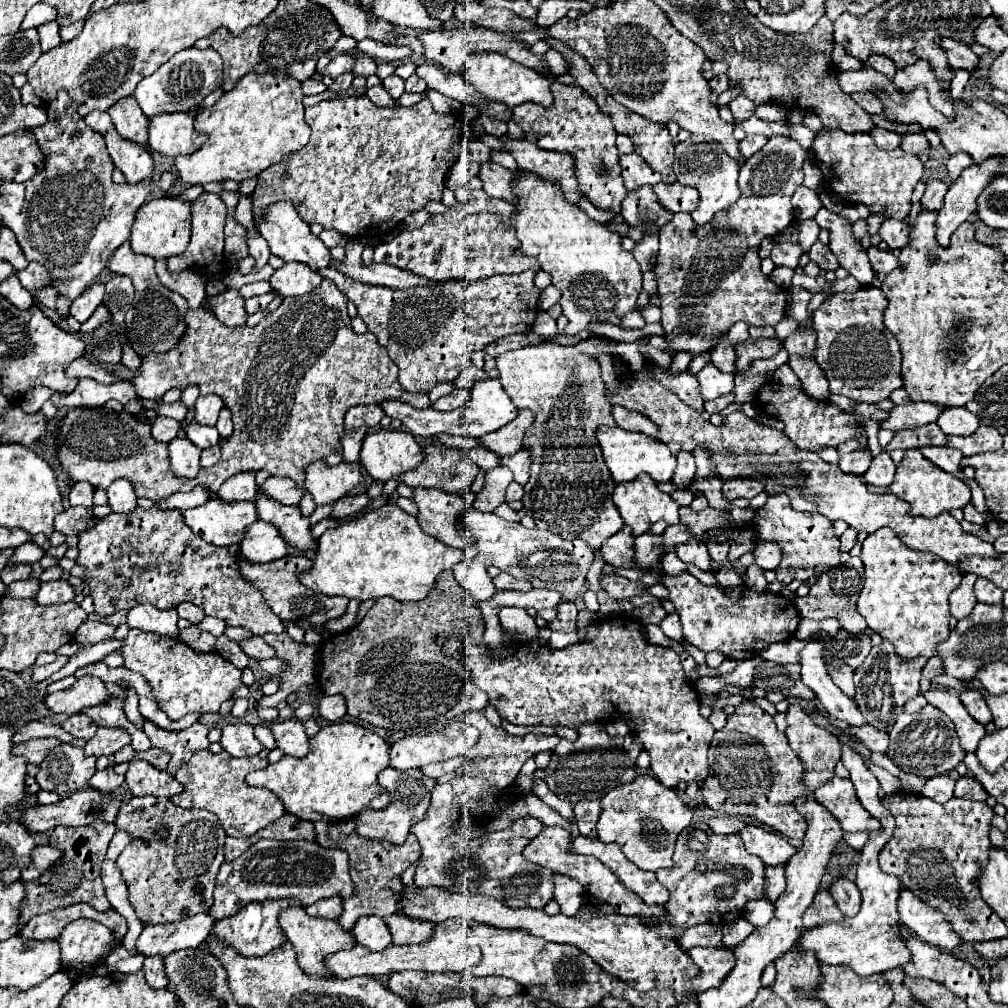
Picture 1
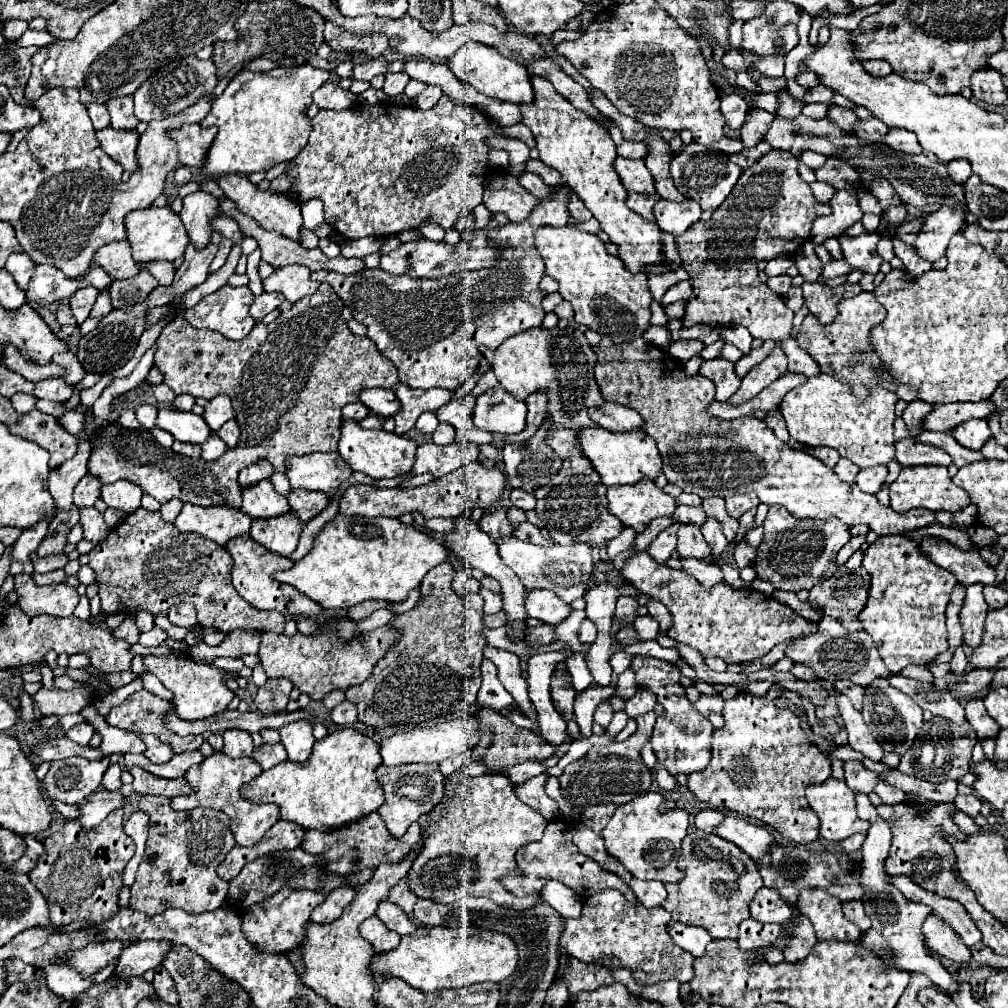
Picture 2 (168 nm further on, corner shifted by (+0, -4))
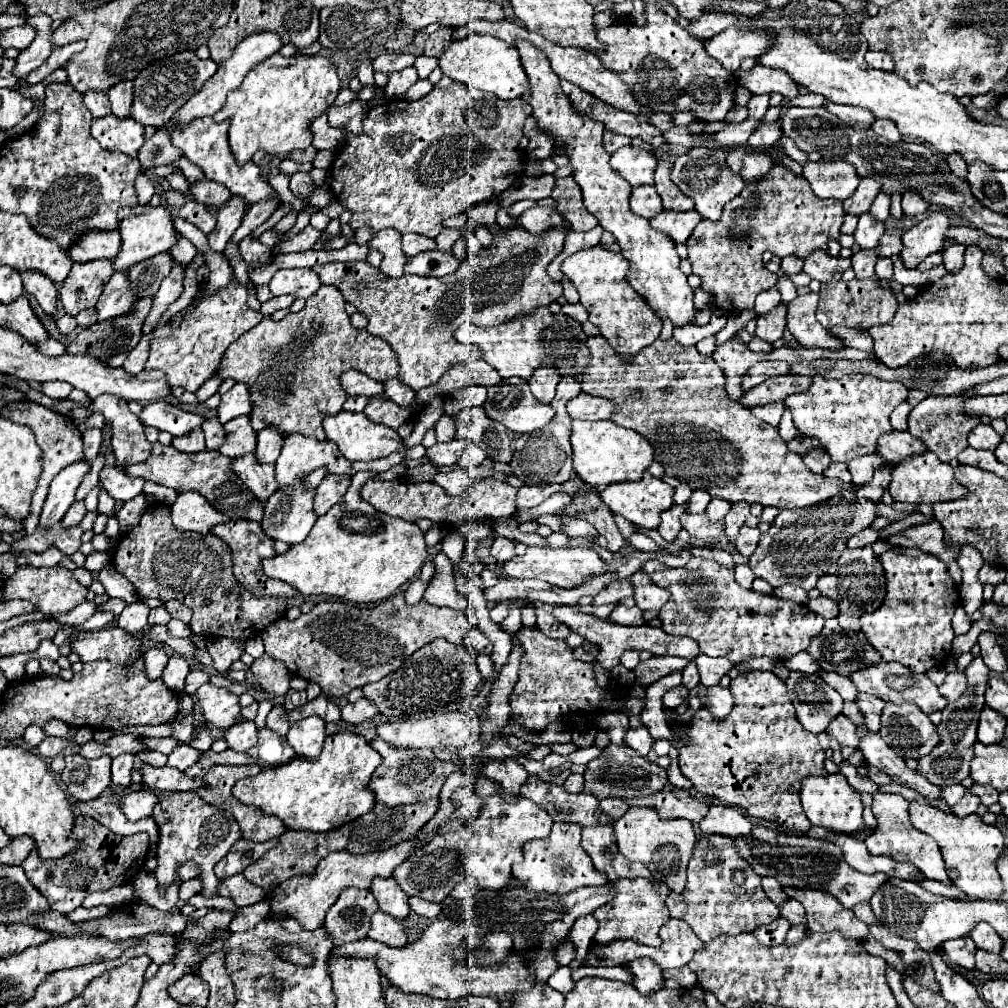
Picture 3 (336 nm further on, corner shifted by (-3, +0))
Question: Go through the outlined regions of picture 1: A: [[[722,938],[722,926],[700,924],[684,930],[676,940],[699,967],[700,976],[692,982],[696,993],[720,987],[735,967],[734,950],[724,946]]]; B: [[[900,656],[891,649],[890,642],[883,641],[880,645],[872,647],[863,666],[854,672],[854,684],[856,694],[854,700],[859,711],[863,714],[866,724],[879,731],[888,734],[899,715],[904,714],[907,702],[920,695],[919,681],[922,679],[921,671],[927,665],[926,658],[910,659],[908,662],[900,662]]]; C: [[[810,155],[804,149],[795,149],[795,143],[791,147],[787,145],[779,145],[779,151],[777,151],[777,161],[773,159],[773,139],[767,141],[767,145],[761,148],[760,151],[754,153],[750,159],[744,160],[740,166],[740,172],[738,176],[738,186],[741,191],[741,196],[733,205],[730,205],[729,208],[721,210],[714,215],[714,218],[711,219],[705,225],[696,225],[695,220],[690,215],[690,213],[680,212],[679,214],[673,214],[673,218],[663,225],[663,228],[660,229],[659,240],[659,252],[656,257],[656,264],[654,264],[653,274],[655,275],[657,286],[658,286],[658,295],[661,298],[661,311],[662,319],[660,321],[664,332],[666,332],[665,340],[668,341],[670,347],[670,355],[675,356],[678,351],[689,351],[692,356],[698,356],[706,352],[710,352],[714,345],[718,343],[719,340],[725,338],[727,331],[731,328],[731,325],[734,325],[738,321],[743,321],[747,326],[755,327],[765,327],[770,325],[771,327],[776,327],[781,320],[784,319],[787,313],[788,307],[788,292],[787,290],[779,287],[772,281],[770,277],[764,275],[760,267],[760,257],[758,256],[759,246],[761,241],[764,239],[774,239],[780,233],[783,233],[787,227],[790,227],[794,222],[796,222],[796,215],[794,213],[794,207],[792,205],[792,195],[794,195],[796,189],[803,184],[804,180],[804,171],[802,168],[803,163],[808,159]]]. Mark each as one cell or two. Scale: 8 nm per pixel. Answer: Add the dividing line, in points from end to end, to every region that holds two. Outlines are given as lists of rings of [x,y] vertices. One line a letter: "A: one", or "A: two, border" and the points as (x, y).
A: two, border (723, 946), (694, 946), (687, 951)
B: one
C: one

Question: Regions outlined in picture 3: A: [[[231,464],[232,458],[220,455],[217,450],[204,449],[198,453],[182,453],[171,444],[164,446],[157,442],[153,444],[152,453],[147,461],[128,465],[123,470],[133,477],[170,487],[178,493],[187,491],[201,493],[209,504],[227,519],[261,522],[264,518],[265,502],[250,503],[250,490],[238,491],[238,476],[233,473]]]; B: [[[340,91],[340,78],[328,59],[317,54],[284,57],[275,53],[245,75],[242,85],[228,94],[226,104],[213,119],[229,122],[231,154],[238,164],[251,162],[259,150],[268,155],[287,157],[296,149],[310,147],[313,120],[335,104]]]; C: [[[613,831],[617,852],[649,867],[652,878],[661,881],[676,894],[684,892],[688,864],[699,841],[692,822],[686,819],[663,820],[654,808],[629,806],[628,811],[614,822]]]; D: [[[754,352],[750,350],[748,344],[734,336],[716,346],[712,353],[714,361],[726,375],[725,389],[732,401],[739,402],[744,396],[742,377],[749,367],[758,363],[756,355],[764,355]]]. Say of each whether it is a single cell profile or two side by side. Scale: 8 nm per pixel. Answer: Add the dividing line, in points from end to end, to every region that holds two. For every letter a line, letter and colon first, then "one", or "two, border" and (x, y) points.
A: one
B: one
C: one
D: one

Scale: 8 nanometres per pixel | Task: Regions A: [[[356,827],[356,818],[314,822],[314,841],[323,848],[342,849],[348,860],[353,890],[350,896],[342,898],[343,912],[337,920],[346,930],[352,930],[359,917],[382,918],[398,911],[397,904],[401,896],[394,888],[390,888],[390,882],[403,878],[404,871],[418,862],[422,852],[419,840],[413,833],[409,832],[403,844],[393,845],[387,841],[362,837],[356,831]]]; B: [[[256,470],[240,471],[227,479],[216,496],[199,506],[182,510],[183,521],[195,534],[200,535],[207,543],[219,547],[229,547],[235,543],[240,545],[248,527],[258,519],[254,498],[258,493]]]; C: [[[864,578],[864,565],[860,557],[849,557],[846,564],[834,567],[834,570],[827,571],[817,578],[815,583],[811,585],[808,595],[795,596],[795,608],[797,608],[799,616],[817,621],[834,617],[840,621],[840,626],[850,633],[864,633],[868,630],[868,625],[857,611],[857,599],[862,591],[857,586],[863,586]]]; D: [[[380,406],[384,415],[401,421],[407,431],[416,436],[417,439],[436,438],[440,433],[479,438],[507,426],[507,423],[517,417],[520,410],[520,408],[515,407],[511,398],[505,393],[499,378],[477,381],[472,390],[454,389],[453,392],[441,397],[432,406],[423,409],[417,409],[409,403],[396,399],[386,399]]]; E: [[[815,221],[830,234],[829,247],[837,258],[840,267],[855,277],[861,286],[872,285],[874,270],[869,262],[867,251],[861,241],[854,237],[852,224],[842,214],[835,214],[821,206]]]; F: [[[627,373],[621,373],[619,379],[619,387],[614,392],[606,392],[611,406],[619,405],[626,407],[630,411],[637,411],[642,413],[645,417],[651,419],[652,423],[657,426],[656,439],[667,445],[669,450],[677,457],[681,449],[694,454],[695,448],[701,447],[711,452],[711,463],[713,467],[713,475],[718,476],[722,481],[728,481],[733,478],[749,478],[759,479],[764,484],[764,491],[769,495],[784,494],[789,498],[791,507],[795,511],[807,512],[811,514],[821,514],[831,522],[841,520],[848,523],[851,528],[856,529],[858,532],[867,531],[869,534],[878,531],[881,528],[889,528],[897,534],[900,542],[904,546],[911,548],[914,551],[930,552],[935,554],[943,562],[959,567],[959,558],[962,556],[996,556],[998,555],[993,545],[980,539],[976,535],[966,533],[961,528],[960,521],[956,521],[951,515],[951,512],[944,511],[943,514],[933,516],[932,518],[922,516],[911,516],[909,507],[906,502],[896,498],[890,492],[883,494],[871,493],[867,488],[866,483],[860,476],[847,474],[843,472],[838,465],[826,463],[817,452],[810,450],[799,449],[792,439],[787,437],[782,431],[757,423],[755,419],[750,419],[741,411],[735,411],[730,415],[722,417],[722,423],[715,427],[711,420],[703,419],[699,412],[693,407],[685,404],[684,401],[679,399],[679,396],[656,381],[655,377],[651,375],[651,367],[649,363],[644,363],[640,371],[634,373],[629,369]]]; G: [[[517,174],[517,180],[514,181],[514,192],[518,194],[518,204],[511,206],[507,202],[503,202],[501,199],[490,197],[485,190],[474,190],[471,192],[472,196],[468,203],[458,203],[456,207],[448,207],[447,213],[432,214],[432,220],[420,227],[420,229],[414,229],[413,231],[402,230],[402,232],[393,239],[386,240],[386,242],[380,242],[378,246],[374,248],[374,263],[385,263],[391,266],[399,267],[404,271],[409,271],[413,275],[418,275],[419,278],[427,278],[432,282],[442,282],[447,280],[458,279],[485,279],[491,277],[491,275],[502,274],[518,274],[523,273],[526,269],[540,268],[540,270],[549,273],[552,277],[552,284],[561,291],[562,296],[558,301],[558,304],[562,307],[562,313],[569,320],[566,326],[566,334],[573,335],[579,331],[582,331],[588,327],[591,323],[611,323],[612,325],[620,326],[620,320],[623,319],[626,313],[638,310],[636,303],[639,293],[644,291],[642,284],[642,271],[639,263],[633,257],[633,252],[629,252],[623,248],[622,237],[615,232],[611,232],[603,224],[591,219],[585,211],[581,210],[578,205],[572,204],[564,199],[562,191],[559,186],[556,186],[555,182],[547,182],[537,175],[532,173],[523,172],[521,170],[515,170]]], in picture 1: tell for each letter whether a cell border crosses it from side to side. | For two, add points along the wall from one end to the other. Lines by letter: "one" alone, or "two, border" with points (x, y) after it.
A: one
B: two, border (216, 496), (225, 501), (253, 500)
C: one
D: two, border (472, 390), (469, 398), (458, 409), (437, 411), (431, 406)
E: one
F: one
G: two, border (515, 207), (511, 217), (514, 222), (519, 249), (533, 257), (540, 267)

